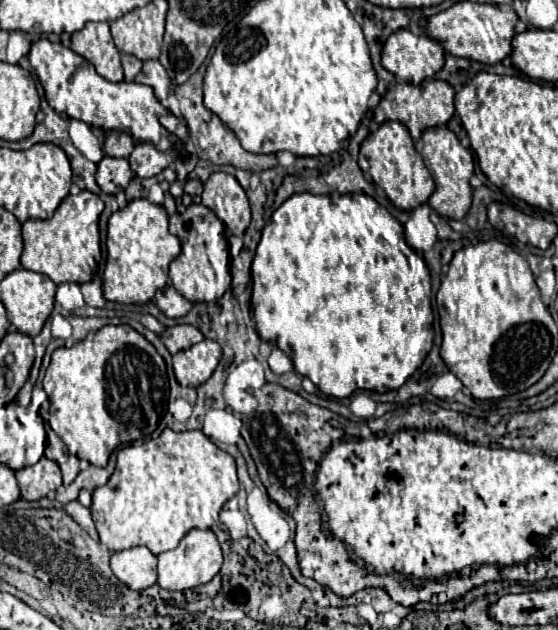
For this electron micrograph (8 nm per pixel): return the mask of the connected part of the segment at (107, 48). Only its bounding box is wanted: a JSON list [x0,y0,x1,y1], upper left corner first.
[72,22,122,82]

